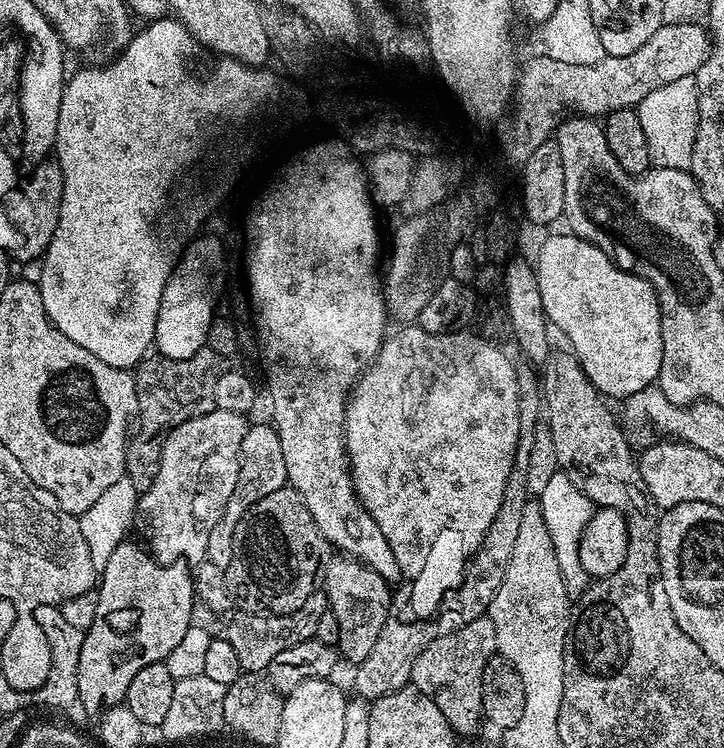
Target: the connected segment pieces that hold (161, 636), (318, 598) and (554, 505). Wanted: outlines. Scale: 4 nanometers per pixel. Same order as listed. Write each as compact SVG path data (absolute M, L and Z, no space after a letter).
M132 543L120 544L118 550L114 550L114 555L106 561L106 570L99 577L98 587L95 589L98 611L94 613L92 625L84 632L82 654L78 654L78 704L88 712L96 712L95 714L102 714L115 704L124 703L124 695L126 690L130 690L134 674L138 674L142 666L163 662L170 650L174 650L174 646L182 642L186 630L194 624L194 589L189 565L184 562L160 564L147 547Z
M317 590L310 594L310 598L306 598L306 602L302 602L298 610L285 616L265 616L243 610L237 611L235 613L237 616L229 622L228 629L222 632L222 636L230 642L241 669L248 674L260 674L284 650L290 650L298 643L313 639L318 630L318 618L322 618L322 614L326 611L329 611L328 598L323 591Z
M559 471L554 474L554 478L550 478L546 490L542 490L538 503L542 518L546 522L546 530L550 530L550 542L554 546L554 554L558 558L566 590L569 597L578 598L590 586L590 578L586 574L583 562L578 558L578 550L584 532L588 529L588 523L592 521L592 499L581 490L579 484L572 484L570 478Z

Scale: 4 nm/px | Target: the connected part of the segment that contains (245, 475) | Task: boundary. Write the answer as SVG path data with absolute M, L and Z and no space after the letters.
M253 423L242 438L242 450L238 462L238 482L234 482L234 494L230 494L230 502L226 502L226 510L222 518L218 518L218 526L210 530L210 542L206 559L214 562L214 566L226 569L230 566L230 558L234 554L234 534L238 530L238 522L266 494L274 494L274 490L282 490L288 484L286 474L286 457L282 455L282 442L278 442L278 434L271 423Z

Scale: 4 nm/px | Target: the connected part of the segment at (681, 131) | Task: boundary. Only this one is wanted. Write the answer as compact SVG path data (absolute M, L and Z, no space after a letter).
M695 76L678 78L678 82L650 90L650 94L646 94L646 98L642 98L635 109L638 122L642 122L642 130L646 134L646 146L650 150L653 165L657 168L687 169L692 163L692 151L700 121Z

